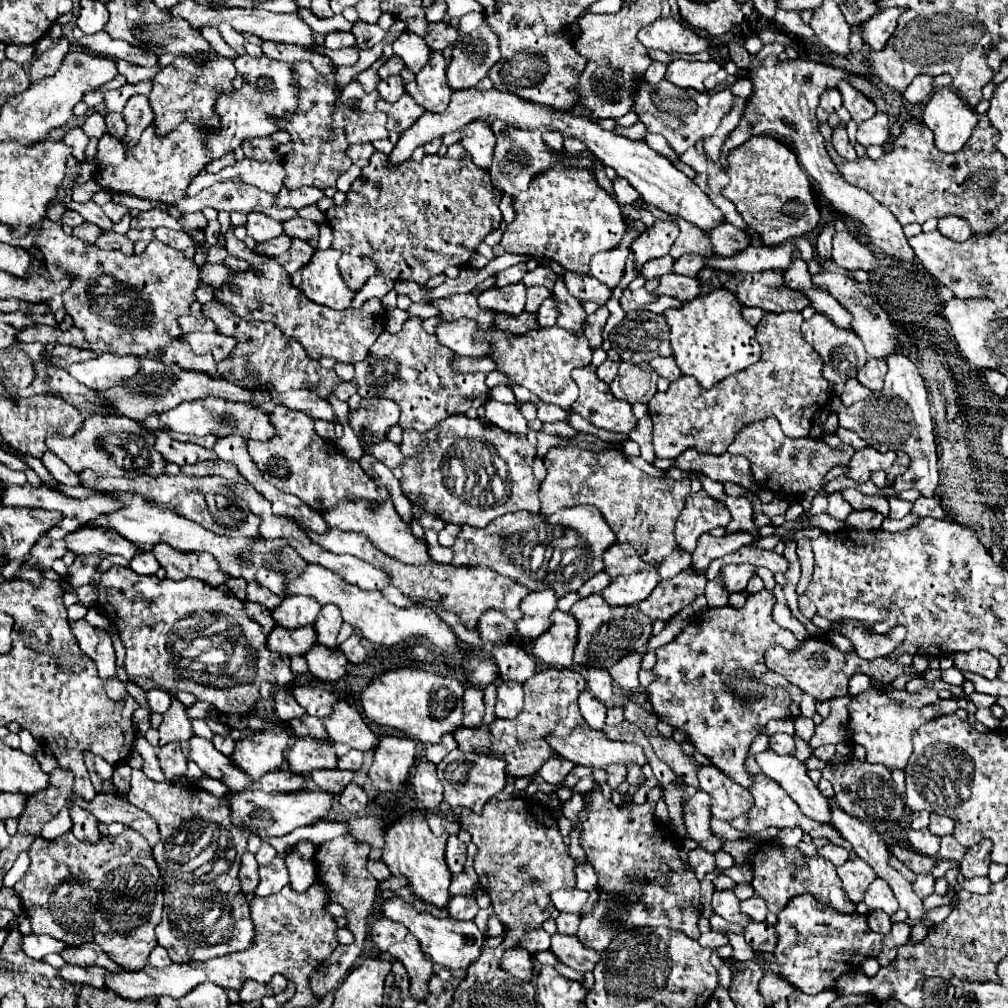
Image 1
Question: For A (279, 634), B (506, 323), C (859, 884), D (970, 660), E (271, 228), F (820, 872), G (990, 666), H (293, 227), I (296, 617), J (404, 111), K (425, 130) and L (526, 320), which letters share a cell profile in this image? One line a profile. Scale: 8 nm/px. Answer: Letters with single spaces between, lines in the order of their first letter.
A
B L
C
D G
E
F
H
I
J
K

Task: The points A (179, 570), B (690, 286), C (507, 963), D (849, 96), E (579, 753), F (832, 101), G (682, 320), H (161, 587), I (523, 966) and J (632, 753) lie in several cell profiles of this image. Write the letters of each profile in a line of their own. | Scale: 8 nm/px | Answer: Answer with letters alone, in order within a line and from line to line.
A
B
C I
D
E J
F
G
H

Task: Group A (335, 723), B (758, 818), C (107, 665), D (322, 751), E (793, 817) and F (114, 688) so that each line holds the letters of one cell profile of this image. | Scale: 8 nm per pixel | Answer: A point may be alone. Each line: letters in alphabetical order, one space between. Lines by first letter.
A
B E
C
D
F

